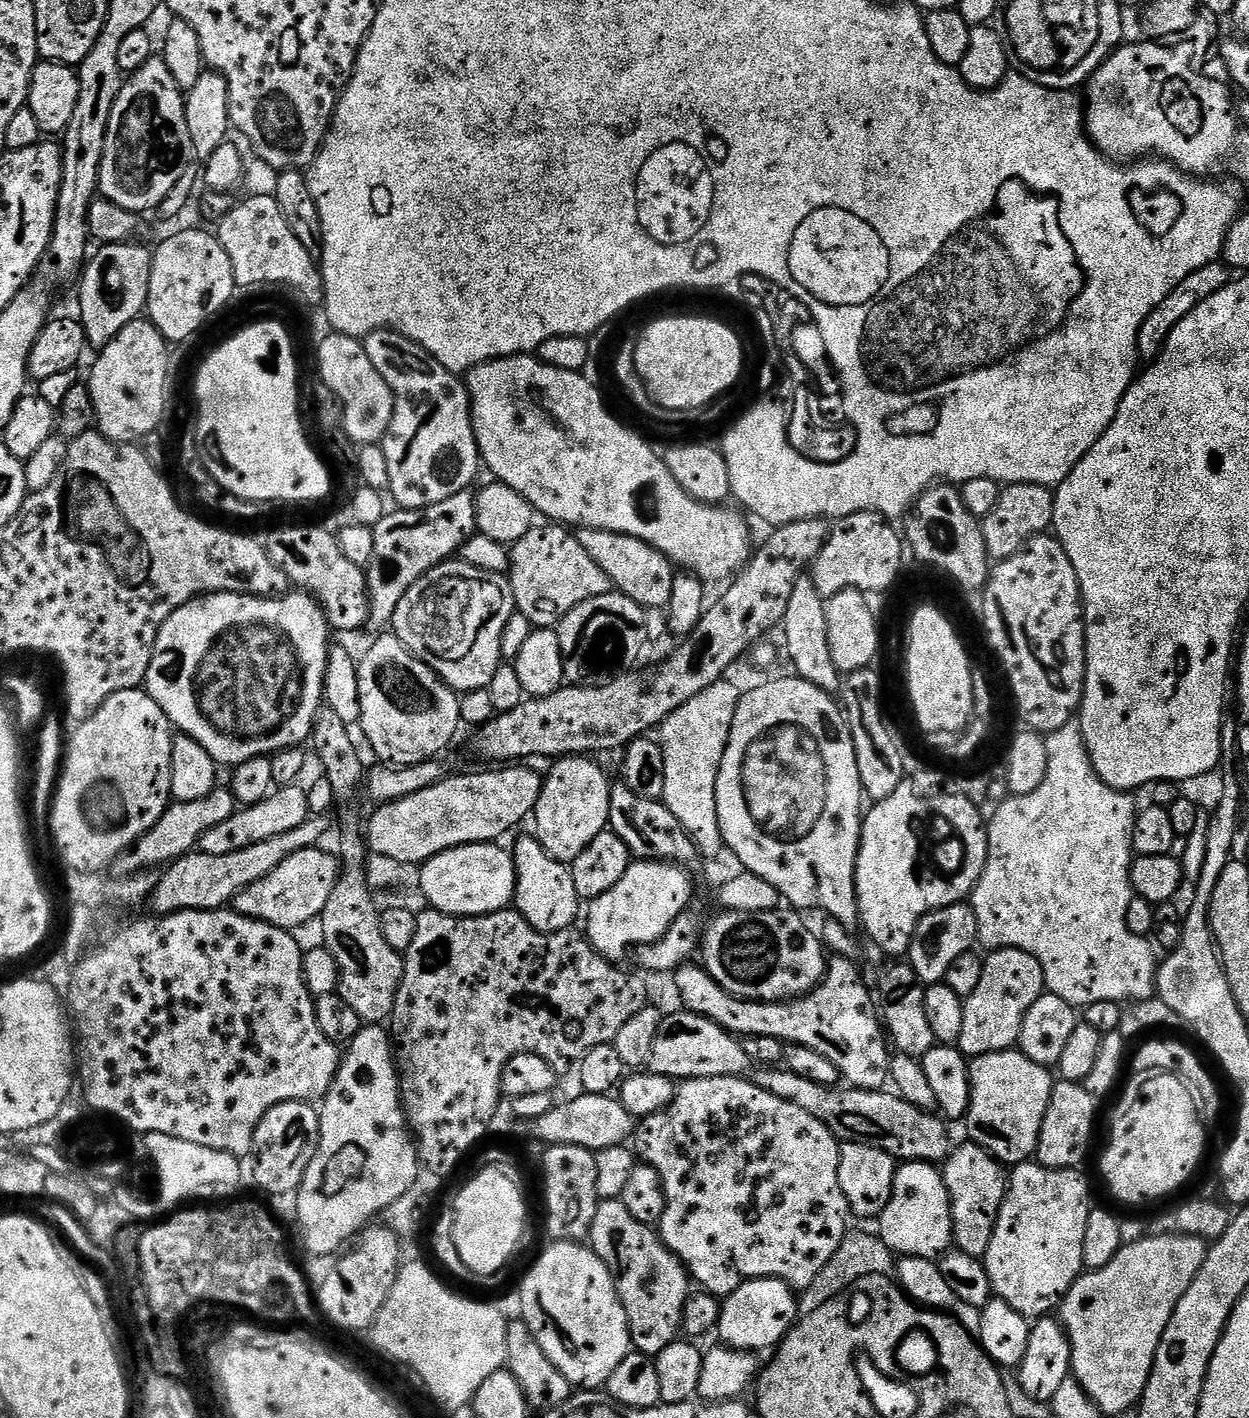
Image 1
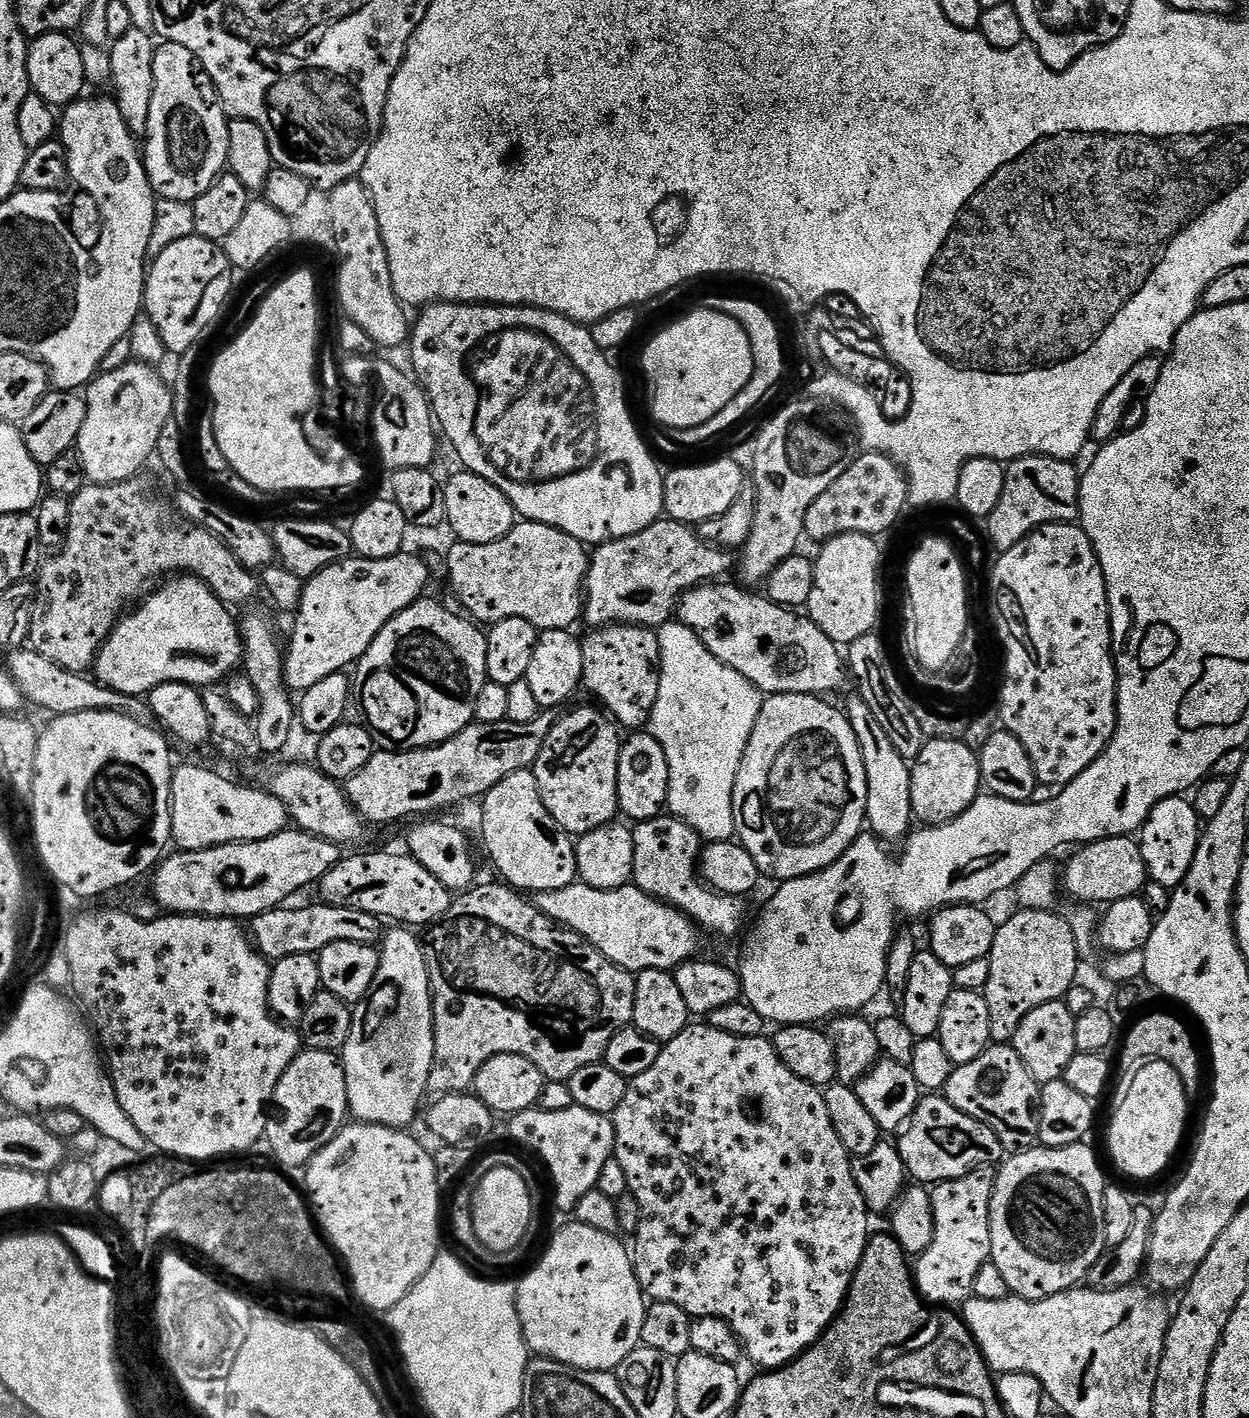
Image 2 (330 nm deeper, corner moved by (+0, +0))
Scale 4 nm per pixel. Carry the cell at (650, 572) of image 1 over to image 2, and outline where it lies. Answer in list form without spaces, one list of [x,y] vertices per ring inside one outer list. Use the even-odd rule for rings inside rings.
[[[705,582],[680,598],[679,623],[685,624],[726,666],[738,670],[761,694],[793,692],[820,696],[836,692],[846,680],[842,652],[826,633],[807,615],[774,604],[767,595],[755,596],[747,587],[735,588],[728,582]],[[801,615],[801,616],[800,616]],[[791,648],[801,648],[800,669],[780,672],[780,659]],[[841,668],[841,669],[840,669]]]

